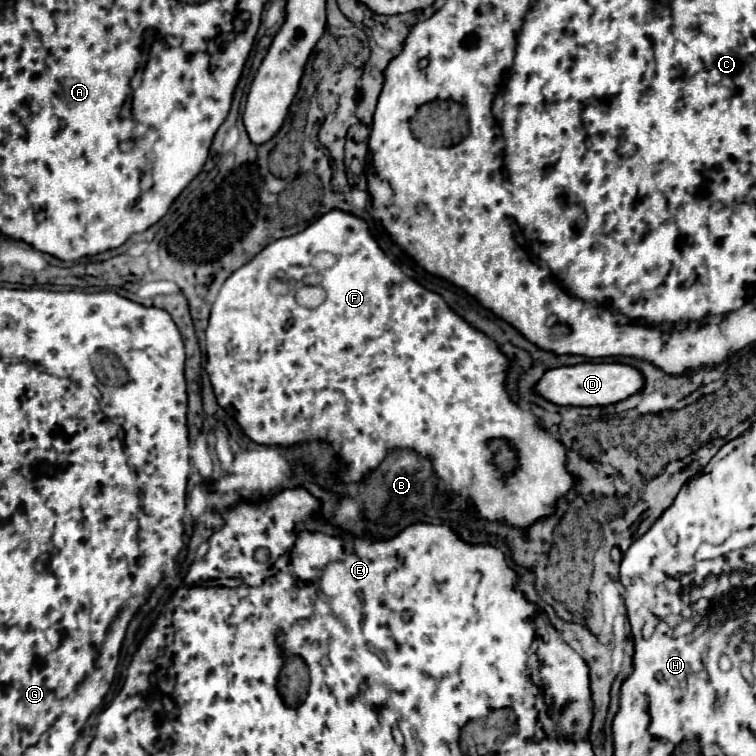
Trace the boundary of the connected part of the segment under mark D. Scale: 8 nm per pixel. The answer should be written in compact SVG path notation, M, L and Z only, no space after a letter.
M579 363L567 367L547 369L543 377L533 387L533 393L555 405L573 405L573 407L593 407L593 405L611 405L627 399L643 387L643 375L631 365L623 363Z

